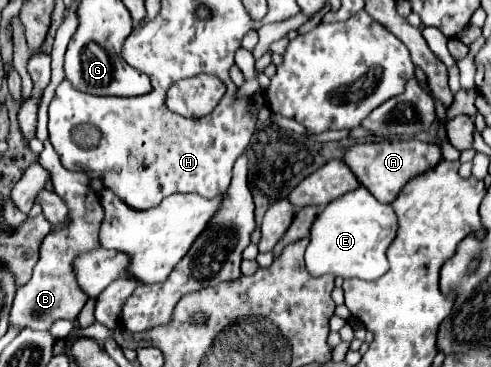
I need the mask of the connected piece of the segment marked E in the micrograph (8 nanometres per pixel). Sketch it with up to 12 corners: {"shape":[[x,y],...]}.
{"shape":[[364,186],[312,224],[314,276],[376,280],[396,238],[392,206]]}

